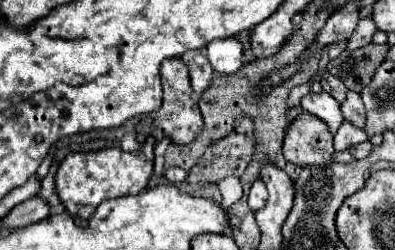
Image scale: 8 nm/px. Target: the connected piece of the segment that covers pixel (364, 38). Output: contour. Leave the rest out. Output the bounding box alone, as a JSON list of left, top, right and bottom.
[348,17,378,51]

